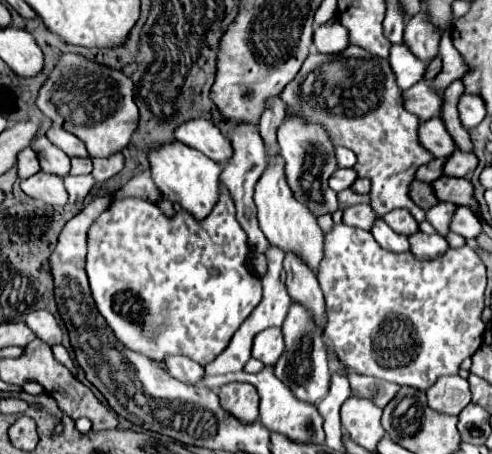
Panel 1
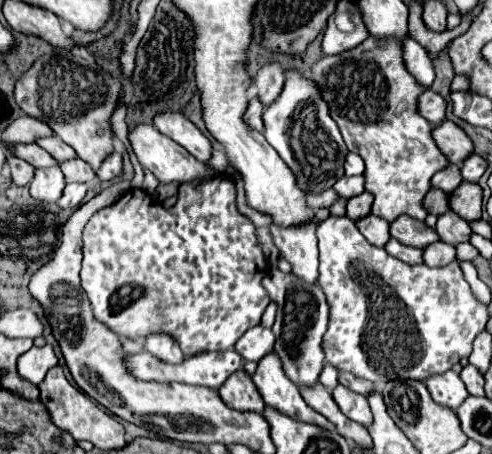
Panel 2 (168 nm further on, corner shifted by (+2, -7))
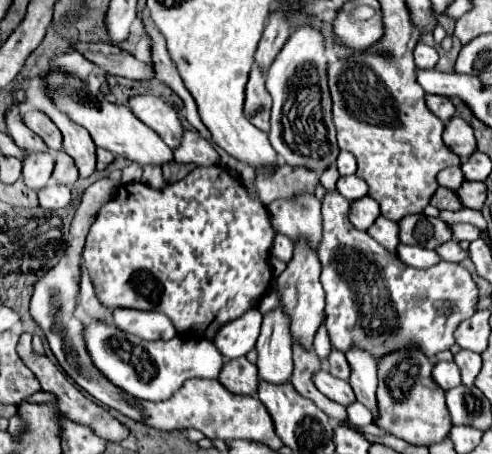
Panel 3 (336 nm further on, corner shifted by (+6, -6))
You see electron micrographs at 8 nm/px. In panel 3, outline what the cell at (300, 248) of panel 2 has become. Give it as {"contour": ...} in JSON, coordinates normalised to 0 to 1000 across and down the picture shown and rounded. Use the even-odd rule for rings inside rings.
{"contour":[[[608,425],[591,438],[563,438],[543,452],[551,491],[563,513],[579,513],[587,526],[604,531],[608,518],[620,518],[632,531],[632,544],[648,540],[652,526],[652,447],[636,425]]]}

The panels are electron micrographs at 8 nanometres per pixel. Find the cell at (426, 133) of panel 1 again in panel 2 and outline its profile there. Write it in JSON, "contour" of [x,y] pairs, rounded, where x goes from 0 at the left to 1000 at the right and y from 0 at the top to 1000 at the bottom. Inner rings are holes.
{"contour":[[[904,264],[896,278],[880,286],[880,308],[888,326],[909,344],[909,352],[929,366],[961,335],[961,317],[953,300],[913,264]]]}

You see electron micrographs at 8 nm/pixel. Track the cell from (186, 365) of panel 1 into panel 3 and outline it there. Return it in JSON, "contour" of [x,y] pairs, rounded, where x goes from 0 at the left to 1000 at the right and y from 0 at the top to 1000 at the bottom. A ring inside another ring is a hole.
{"contour":[[[262,676],[230,681],[230,707],[246,729],[262,729],[287,747],[352,747],[360,738],[352,711],[335,703],[323,685],[287,685]]]}

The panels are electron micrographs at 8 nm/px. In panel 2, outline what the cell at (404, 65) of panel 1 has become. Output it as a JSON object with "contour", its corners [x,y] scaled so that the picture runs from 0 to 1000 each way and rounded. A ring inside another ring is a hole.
{"contour":[[[823,84],[815,93],[815,106],[819,106],[819,132],[823,132],[827,159],[848,176],[848,185],[856,185],[860,194],[872,194],[884,176],[884,159],[864,106],[839,84]]]}

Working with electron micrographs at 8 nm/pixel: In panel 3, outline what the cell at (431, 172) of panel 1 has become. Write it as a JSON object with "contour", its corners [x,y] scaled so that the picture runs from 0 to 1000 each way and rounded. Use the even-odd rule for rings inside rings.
{"contour":[[[909,368],[909,372],[900,372],[900,377],[888,385],[888,399],[892,399],[892,407],[900,407],[900,412],[909,412],[909,416],[929,421],[929,416],[937,412],[937,403],[945,399],[945,390],[941,390],[941,381],[937,381],[933,368]]]}

